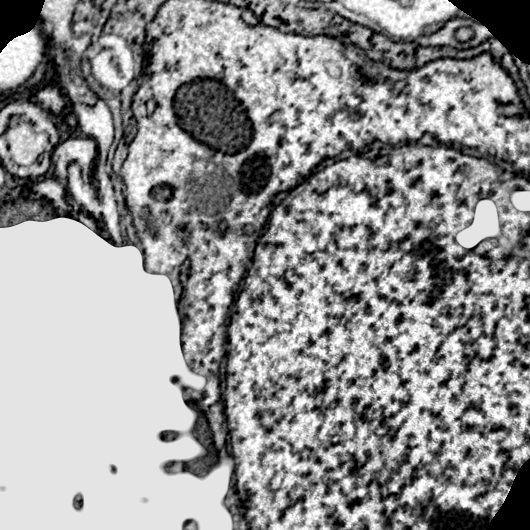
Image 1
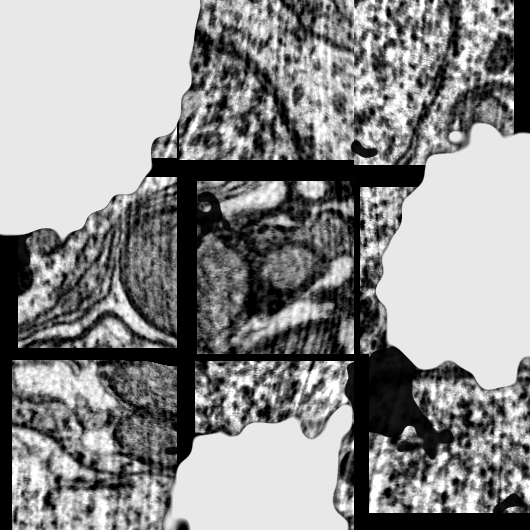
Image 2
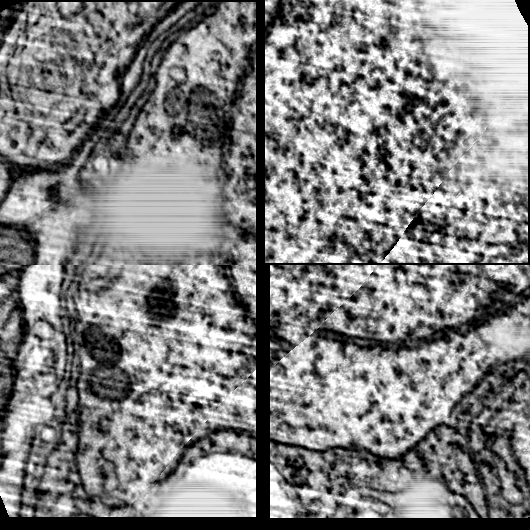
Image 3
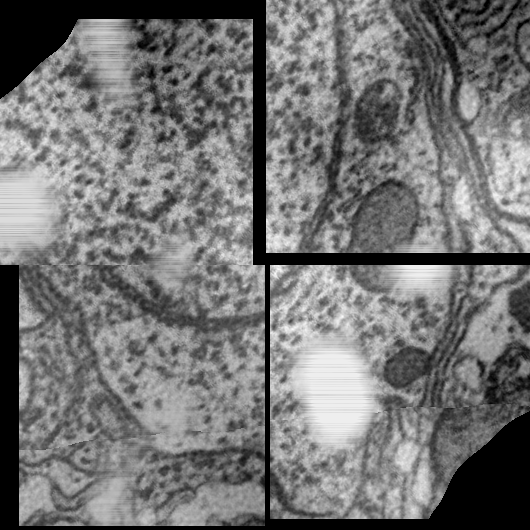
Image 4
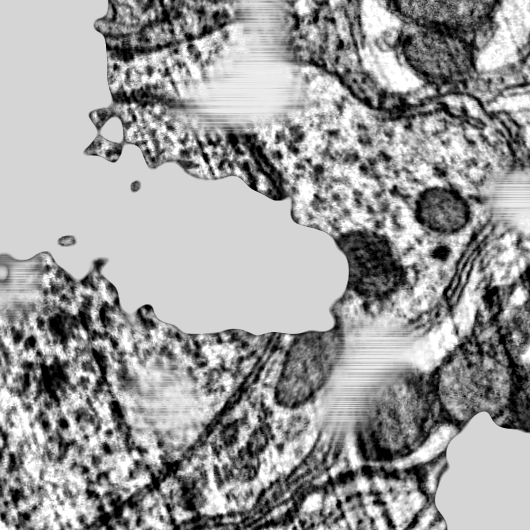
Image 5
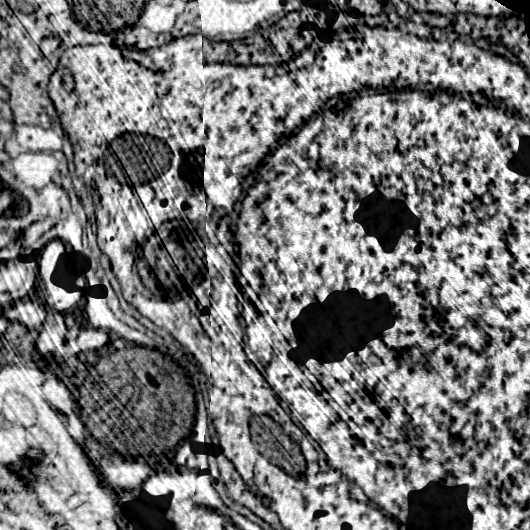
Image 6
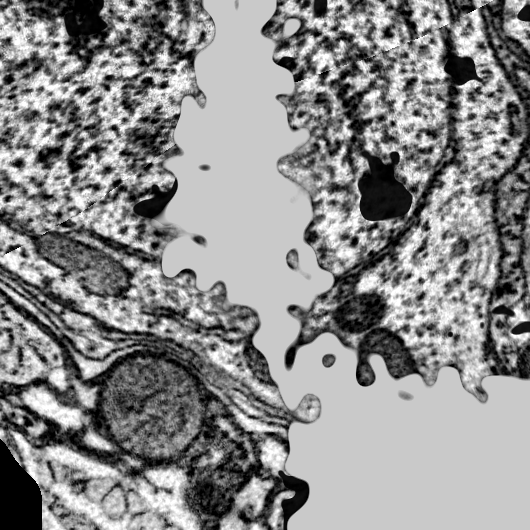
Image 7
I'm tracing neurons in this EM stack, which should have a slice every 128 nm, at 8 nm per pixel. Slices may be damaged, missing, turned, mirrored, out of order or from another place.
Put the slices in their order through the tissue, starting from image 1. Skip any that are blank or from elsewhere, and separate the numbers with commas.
1, 7, 6, 2, 5, 3, 4

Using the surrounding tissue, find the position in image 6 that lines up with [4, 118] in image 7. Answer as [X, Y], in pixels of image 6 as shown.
[481, 503]

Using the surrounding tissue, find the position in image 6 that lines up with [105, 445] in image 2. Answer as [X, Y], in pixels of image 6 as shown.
[144, 30]

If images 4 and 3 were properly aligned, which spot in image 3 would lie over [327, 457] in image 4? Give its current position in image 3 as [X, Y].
[108, 434]

